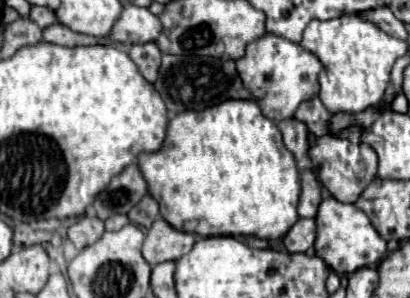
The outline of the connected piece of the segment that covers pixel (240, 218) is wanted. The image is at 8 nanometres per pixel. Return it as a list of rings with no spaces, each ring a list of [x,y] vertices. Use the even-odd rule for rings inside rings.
[[[228,99],[220,105],[208,107],[204,111],[182,111],[180,115],[176,115],[174,119],[168,121],[168,131],[166,131],[166,139],[164,139],[162,149],[158,149],[154,153],[140,153],[138,167],[148,183],[148,193],[160,205],[160,215],[178,231],[186,231],[186,233],[194,233],[194,235],[202,235],[202,237],[210,237],[210,235],[256,235],[260,239],[278,239],[278,237],[284,237],[288,233],[288,229],[298,221],[296,205],[298,205],[298,197],[300,197],[300,177],[298,177],[296,161],[294,161],[292,153],[284,147],[278,125],[274,121],[266,119],[262,115],[258,103],[252,99]]]

